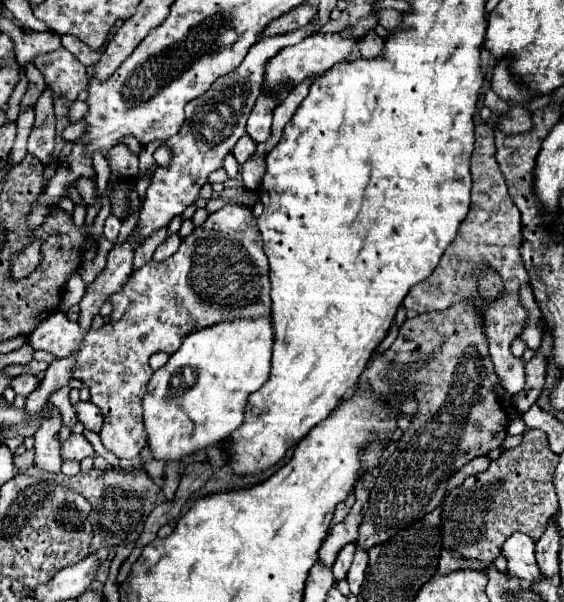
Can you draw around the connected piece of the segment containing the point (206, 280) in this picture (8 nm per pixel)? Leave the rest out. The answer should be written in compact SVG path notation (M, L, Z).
M225 205L223 209L211 213L201 227L195 227L189 237L181 241L181 247L169 259L157 263L149 261L141 269L135 269L127 281L127 285L109 297L113 305L113 313L107 325L99 331L83 333L77 323L69 321L65 313L51 313L35 333L29 337L29 345L33 349L43 349L53 353L55 357L65 357L77 353L77 363L73 375L83 379L83 385L91 389L91 401L103 411L105 423L99 433L101 443L107 451L117 455L119 459L135 459L145 447L143 437L143 409L141 397L147 391L147 381L151 379L153 369L149 367L149 357L157 351L175 353L181 345L181 339L193 331L211 327L219 321L233 319L259 319L251 317L251 309L247 309L247 297L269 297L269 263L263 253L263 241L257 227L257 217L249 207L243 205Z

